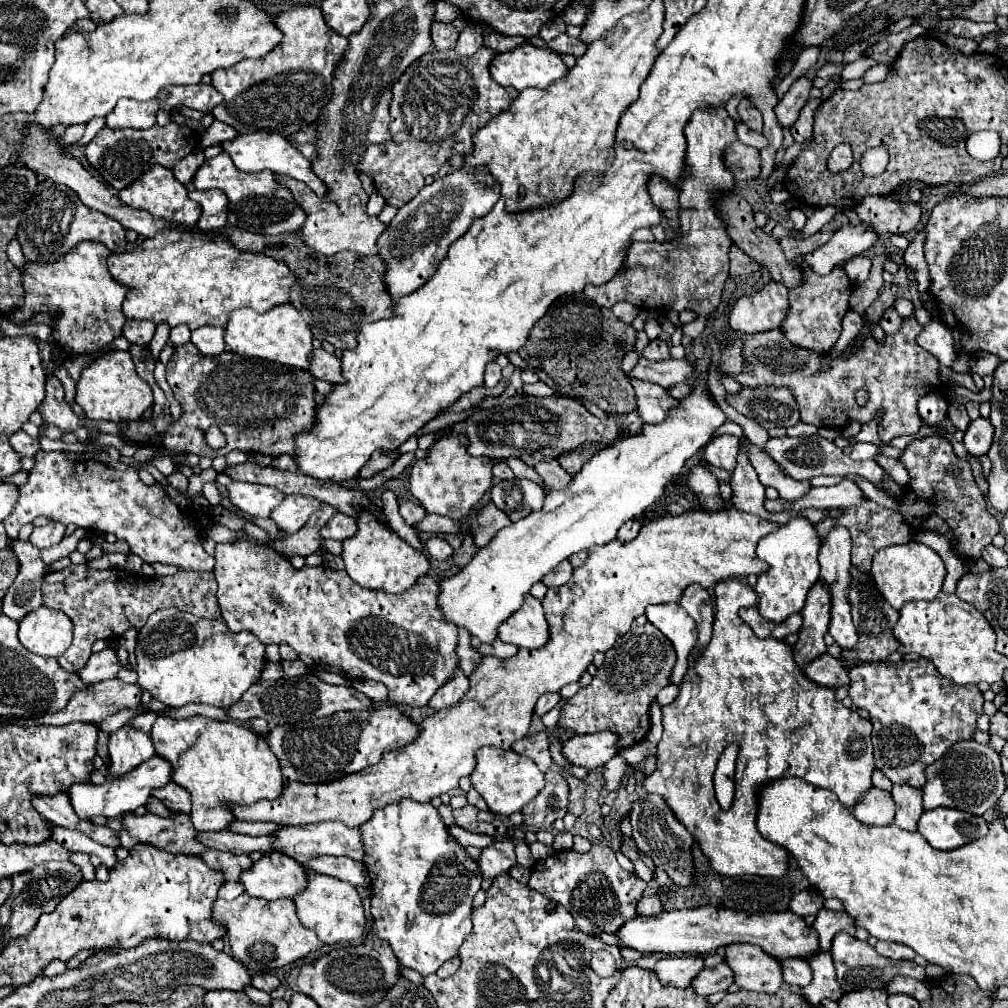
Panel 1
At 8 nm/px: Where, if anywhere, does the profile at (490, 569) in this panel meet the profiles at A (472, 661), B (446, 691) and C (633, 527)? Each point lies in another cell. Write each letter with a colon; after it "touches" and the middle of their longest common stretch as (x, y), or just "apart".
A: touches (466, 632)
B: apart
C: touches (622, 525)

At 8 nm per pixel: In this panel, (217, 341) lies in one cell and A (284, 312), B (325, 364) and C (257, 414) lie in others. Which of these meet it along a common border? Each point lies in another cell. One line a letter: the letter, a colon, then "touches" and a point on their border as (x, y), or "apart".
A: touches (224, 339)
B: apart
C: touches (205, 354)

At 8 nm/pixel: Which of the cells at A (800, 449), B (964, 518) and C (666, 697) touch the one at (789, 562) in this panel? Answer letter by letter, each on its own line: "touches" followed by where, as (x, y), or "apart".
A: apart
B: touches (816, 534)
C: apart

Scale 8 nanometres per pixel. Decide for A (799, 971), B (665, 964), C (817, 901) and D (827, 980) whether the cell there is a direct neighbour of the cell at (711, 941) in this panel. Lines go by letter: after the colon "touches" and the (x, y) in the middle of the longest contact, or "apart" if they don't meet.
A: touches (794, 957)
B: touches (685, 954)
C: touches (796, 913)
D: touches (813, 954)

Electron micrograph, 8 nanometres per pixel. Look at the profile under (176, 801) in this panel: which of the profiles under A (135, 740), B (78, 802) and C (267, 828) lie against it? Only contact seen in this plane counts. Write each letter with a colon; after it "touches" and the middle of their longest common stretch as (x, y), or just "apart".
A: apart
B: touches (158, 788)
C: apart

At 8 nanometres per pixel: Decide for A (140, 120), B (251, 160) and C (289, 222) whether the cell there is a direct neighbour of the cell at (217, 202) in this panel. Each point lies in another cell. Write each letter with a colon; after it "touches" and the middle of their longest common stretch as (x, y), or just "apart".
A: apart
B: apart
C: touches (224, 194)

